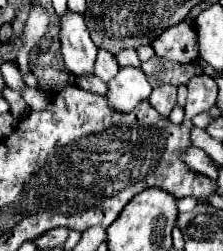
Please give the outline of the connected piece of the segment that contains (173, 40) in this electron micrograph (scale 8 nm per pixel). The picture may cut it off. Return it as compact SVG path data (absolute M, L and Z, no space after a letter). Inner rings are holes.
M177 23L159 39L153 39L153 51L161 59L171 59L179 63L187 63L199 55L199 43L197 33L189 27L189 23Z

